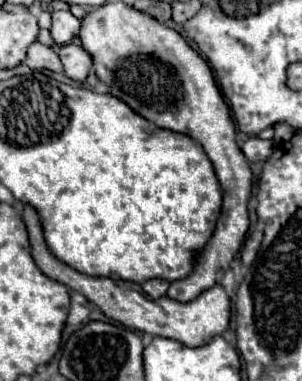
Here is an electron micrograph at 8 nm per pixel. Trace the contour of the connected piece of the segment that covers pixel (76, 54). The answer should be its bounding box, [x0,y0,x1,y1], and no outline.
[57,44,93,82]

